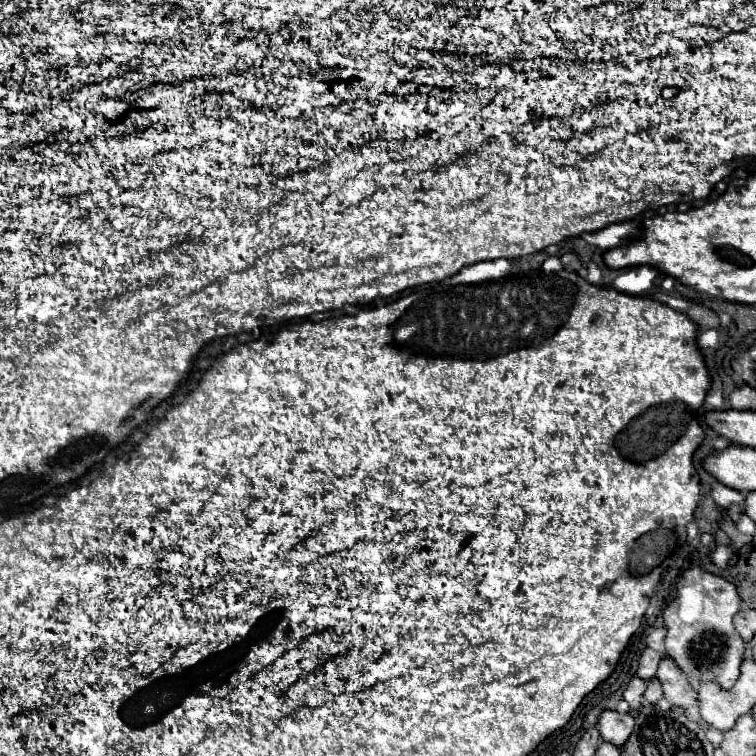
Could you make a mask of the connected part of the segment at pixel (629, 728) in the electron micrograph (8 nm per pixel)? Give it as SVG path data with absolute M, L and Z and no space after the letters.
M605 710L599 718L599 732L605 742L611 742L615 746L623 746L627 738L631 736L635 726L635 720L631 714L619 714L613 710Z

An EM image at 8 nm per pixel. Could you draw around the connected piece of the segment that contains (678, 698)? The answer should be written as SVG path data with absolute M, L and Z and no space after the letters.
M669 656L661 658L657 680L661 682L663 694L667 702L671 702L671 706L681 706L681 708L697 706L697 694L691 690L685 676L681 676L681 670L677 668L677 664L673 664L673 658Z

